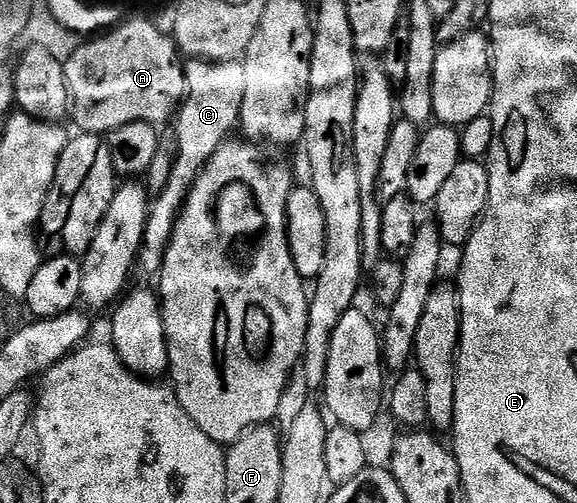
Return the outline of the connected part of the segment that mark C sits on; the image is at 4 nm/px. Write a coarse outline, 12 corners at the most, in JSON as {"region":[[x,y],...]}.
{"region":[[187,62],[176,160],[151,200],[139,270],[164,263],[210,157],[237,130],[243,62]]}

